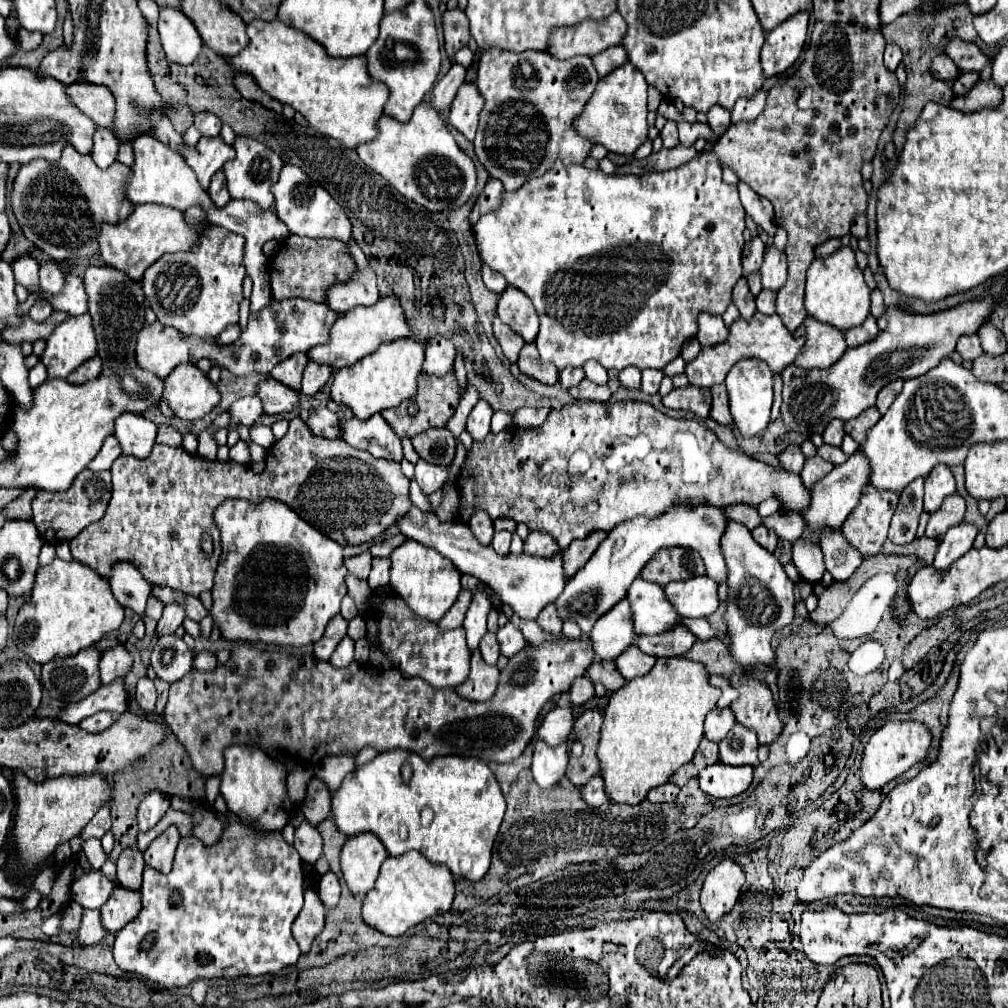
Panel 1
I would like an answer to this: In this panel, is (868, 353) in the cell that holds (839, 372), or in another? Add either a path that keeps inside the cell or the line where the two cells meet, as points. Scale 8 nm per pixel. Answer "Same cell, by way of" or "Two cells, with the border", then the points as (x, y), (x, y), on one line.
Same cell, by way of (852, 359)

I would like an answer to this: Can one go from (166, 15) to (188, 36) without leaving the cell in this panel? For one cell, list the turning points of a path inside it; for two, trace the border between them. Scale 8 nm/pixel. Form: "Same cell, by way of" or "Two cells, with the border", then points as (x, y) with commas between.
Same cell, by way of (184, 28)

